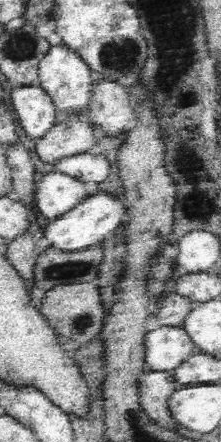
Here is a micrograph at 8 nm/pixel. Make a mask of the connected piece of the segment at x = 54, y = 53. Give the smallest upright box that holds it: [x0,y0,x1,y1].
[39,43,95,121]

